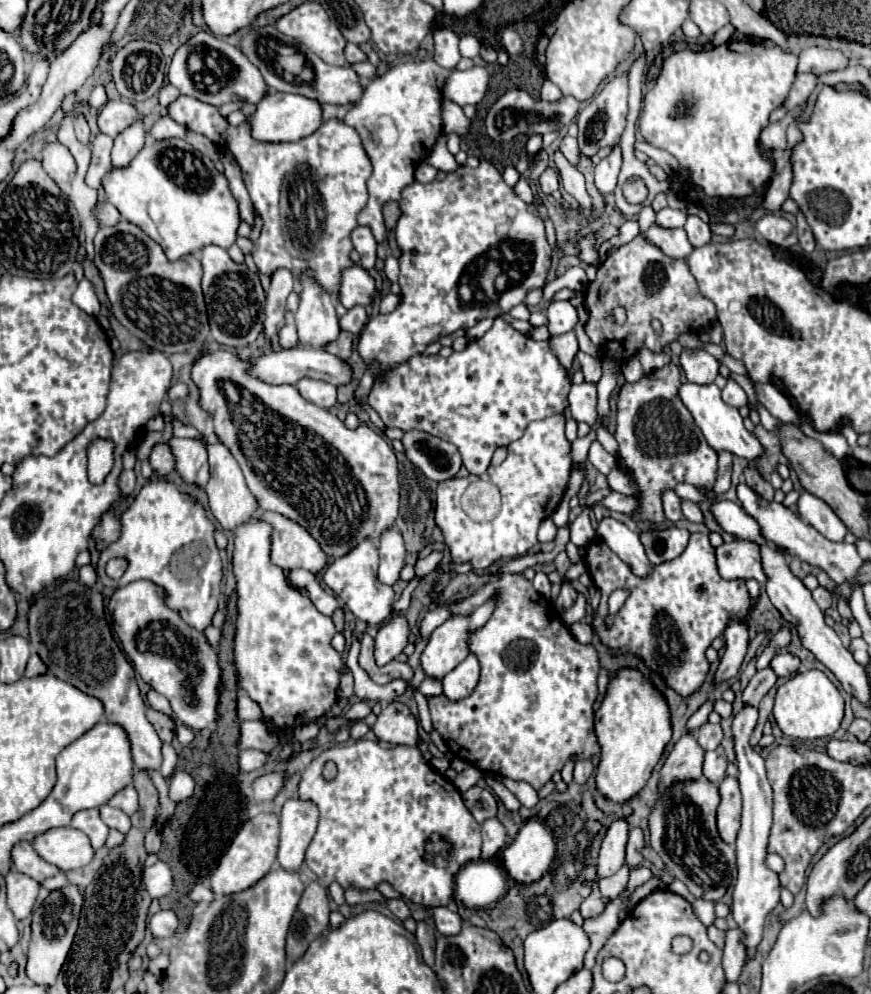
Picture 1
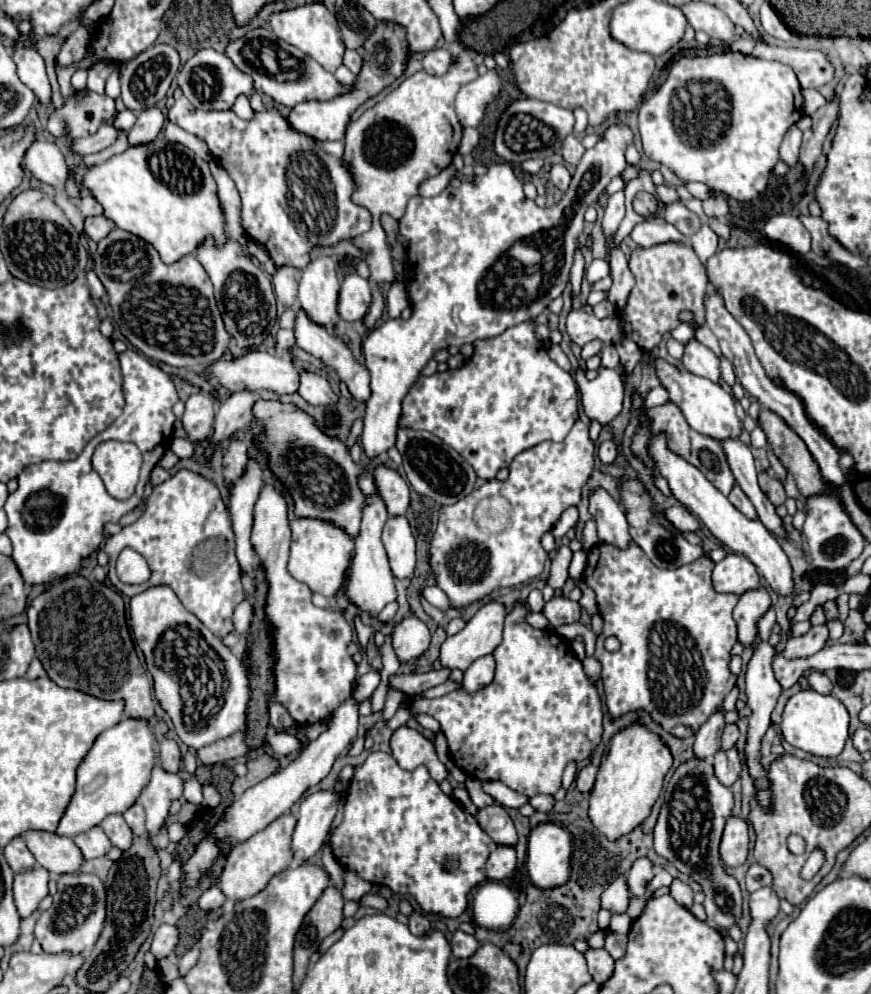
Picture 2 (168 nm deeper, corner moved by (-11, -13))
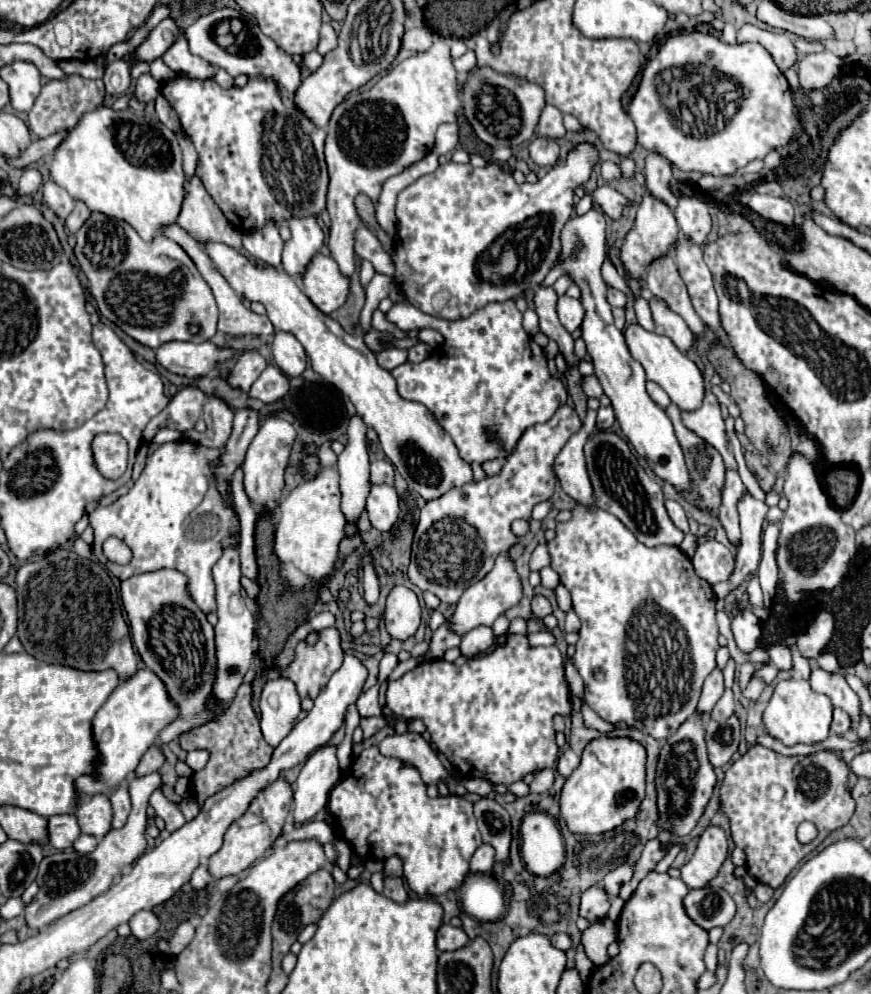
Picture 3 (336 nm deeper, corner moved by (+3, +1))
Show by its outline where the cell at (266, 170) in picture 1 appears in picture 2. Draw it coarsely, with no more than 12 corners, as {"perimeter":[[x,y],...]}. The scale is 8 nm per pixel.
{"perimeter":[[175,90],[169,120],[207,142],[241,228],[275,266],[371,228],[341,142],[277,108],[241,120]]}

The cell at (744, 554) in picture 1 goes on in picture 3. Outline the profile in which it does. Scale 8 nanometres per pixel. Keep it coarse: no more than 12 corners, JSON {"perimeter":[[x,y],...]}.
{"perimeter":[[717,540],[701,544],[691,562],[711,584],[727,580],[733,552]]}

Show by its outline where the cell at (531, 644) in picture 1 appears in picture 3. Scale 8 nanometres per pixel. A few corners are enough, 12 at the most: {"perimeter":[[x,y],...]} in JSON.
{"perimeter":[[505,638],[389,682],[463,778],[513,784],[559,758],[573,698],[557,646]]}

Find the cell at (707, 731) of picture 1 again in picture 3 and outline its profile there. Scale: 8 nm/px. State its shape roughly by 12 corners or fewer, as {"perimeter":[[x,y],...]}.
{"perimeter":[[725,690],[713,706],[711,718],[725,720],[733,716],[735,696]]}

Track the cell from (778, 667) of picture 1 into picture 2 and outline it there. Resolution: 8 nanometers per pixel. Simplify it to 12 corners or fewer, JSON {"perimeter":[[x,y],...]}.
{"perimeter":[[811,672],[809,686],[819,694],[833,694],[825,674]]}

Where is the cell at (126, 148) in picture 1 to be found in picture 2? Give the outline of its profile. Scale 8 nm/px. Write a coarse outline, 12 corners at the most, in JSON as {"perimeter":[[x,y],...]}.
{"perimeter":[[157,106],[139,114],[129,130],[129,144],[155,140],[165,124]]}

